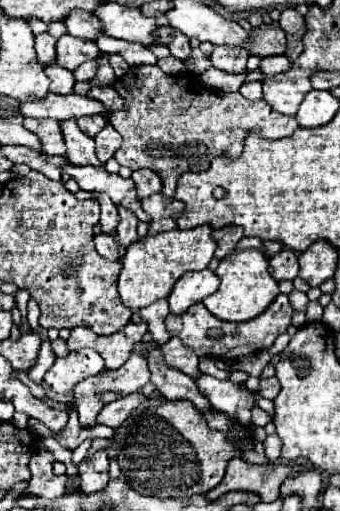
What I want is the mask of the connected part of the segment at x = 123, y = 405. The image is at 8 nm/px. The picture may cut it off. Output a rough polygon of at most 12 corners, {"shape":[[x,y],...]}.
{"shape":[[141,392],[107,404],[97,424],[117,430],[135,408],[149,402]]}

